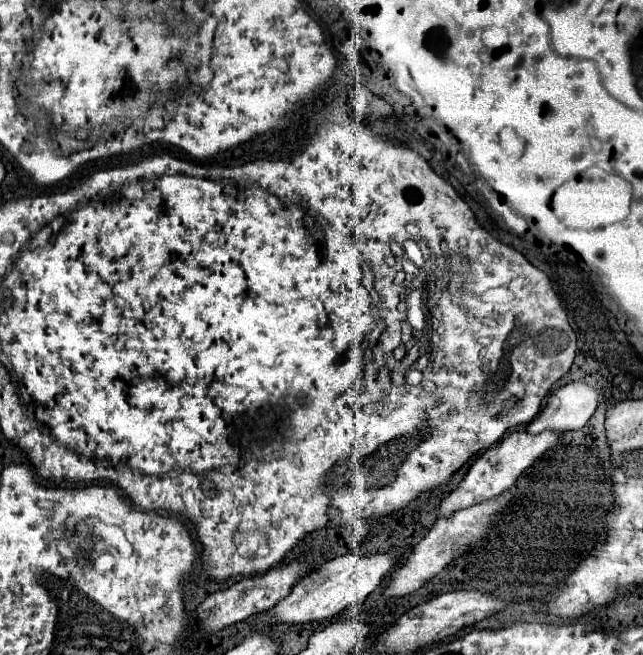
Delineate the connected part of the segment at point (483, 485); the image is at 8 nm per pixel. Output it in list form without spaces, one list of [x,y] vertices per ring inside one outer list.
[[[526,431],[510,433],[506,439],[502,439],[494,447],[490,447],[488,451],[484,451],[484,455],[480,455],[472,463],[472,467],[468,469],[462,483],[440,501],[440,505],[436,509],[436,515],[438,517],[450,517],[454,511],[478,505],[478,503],[482,503],[482,499],[486,501],[486,499],[492,499],[492,497],[504,493],[506,489],[510,489],[514,485],[518,475],[522,471],[526,471],[530,465],[534,465],[534,461],[538,461],[548,449],[552,449],[560,441],[560,437],[562,435],[556,433],[556,431],[544,431],[544,433],[538,433],[538,435],[530,435]]]

